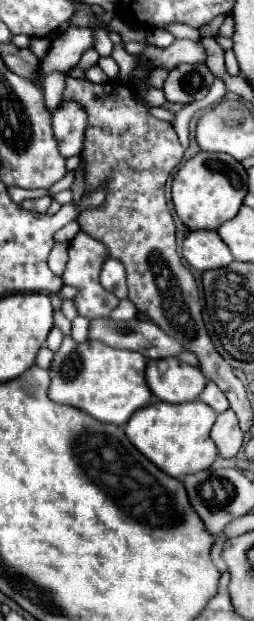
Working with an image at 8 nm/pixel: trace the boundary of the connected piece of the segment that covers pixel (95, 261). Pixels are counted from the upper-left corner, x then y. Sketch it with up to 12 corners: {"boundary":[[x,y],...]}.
{"boundary":[[86,232],[70,242],[64,284],[84,318],[106,318],[118,298],[100,286],[108,252]]}

